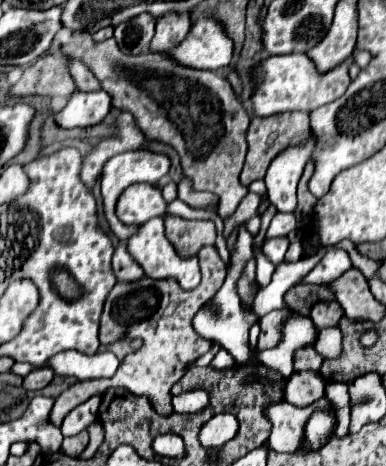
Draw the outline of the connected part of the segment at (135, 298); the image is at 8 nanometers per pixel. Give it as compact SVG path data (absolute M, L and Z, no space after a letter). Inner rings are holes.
M204 246L198 252L200 270L202 270L202 282L194 290L180 290L176 280L152 280L144 276L136 284L116 284L106 298L104 312L102 312L102 324L100 324L100 342L110 344L116 340L132 340L142 338L144 346L138 350L138 354L130 354L122 360L118 372L112 378L100 378L100 380L82 380L72 384L66 392L62 392L52 406L50 422L54 426L60 426L64 416L74 410L78 404L86 402L94 394L104 394L108 388L126 388L128 392L136 396L146 396L154 404L156 412L168 416L172 414L170 408L170 388L184 376L186 366L206 354L212 348L212 340L206 340L198 336L190 320L198 312L198 308L210 300L216 290L224 282L224 260L218 254L216 246Z

